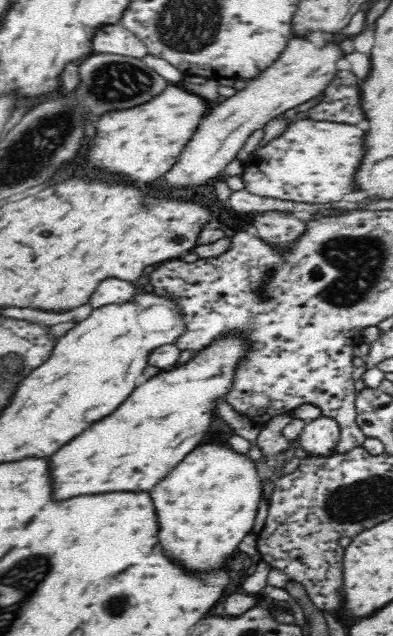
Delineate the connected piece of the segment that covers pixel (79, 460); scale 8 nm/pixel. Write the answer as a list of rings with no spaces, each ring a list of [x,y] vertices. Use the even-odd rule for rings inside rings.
[[[226,331],[197,350],[189,360],[163,369],[148,382],[134,388],[134,392],[110,416],[94,422],[78,438],[62,446],[52,458],[56,478],[56,498],[70,498],[76,494],[94,494],[110,490],[150,490],[164,478],[195,446],[210,437],[216,425],[216,406],[234,389],[240,362],[248,358],[250,341],[242,331]]]

